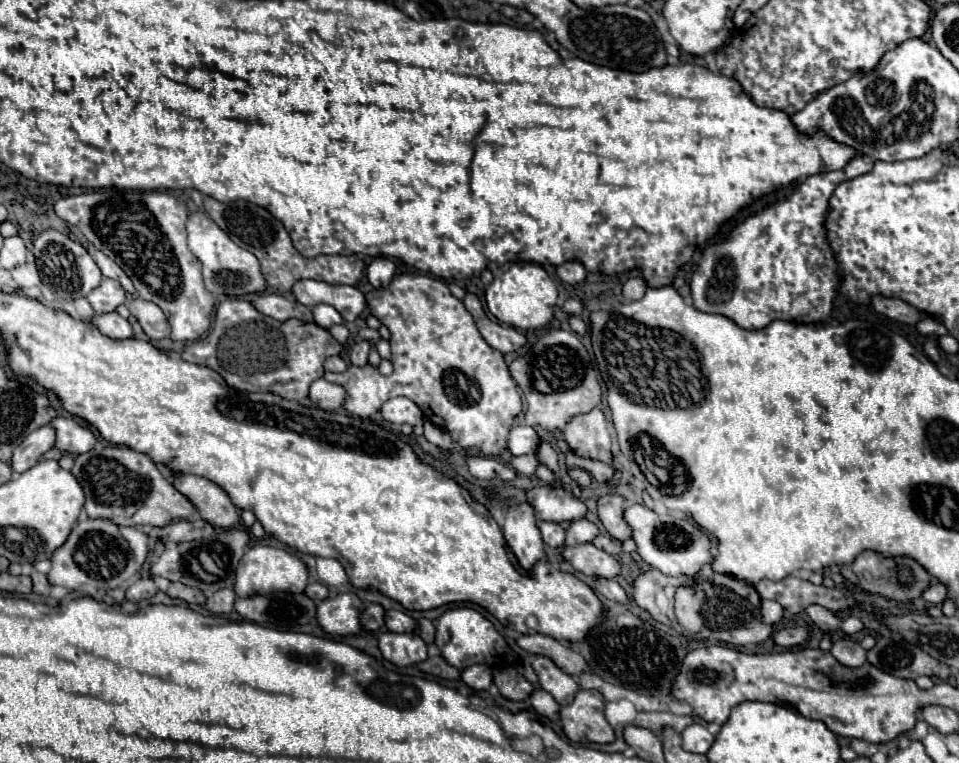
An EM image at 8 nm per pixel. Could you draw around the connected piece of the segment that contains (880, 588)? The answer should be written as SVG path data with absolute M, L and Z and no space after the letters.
M865 550L859 554L849 566L843 566L843 574L849 572L857 578L859 586L871 594L879 594L885 598L893 598L897 602L911 602L913 598L919 598L921 592L929 584L929 574L911 558L881 558L873 550Z

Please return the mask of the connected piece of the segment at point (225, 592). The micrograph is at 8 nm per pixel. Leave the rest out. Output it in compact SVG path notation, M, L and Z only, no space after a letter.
M231 588L217 590L211 598L207 598L207 610L213 614L229 614L233 610L235 592Z

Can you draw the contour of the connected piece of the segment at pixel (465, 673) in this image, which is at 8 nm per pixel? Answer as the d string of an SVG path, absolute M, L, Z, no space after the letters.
M475 664L473 668L465 668L461 670L461 680L475 690L487 690L493 680L491 668L487 664Z

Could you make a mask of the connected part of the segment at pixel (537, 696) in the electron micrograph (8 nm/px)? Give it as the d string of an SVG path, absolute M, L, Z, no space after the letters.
M535 688L533 696L531 696L531 706L537 714L549 718L551 722L559 720L559 704L553 700L553 696L549 692L545 692L543 688Z

